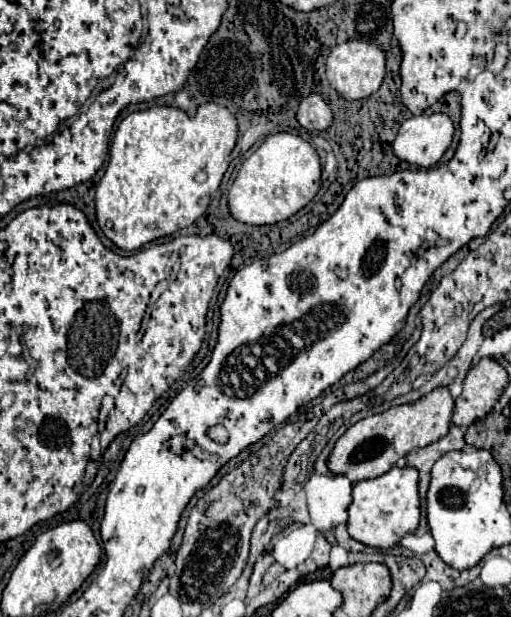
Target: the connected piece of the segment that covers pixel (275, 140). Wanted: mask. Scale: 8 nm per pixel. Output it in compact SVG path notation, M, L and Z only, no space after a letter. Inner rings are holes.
M276 133L276 135L268 135L262 145L242 163L230 193L228 193L228 205L230 205L230 213L234 219L248 223L248 225L272 225L278 221L284 221L288 217L292 217L294 213L298 213L308 201L312 201L312 197L318 193L320 189L320 159L316 155L316 151L312 149L312 145L308 141L304 141L298 135L292 133ZM276 187L282 187L284 193L282 195L274 195Z

